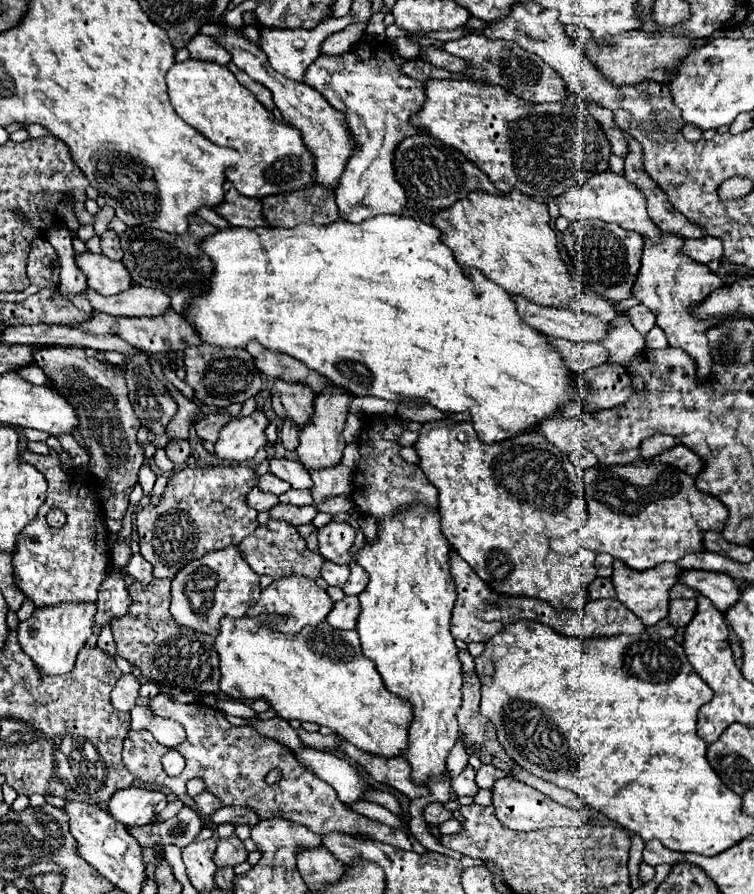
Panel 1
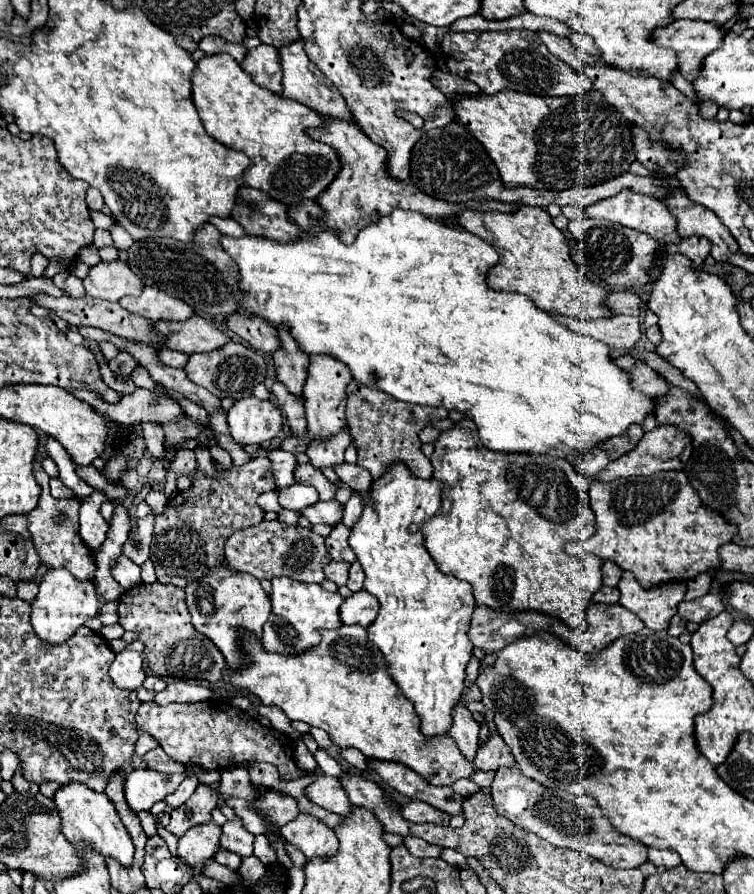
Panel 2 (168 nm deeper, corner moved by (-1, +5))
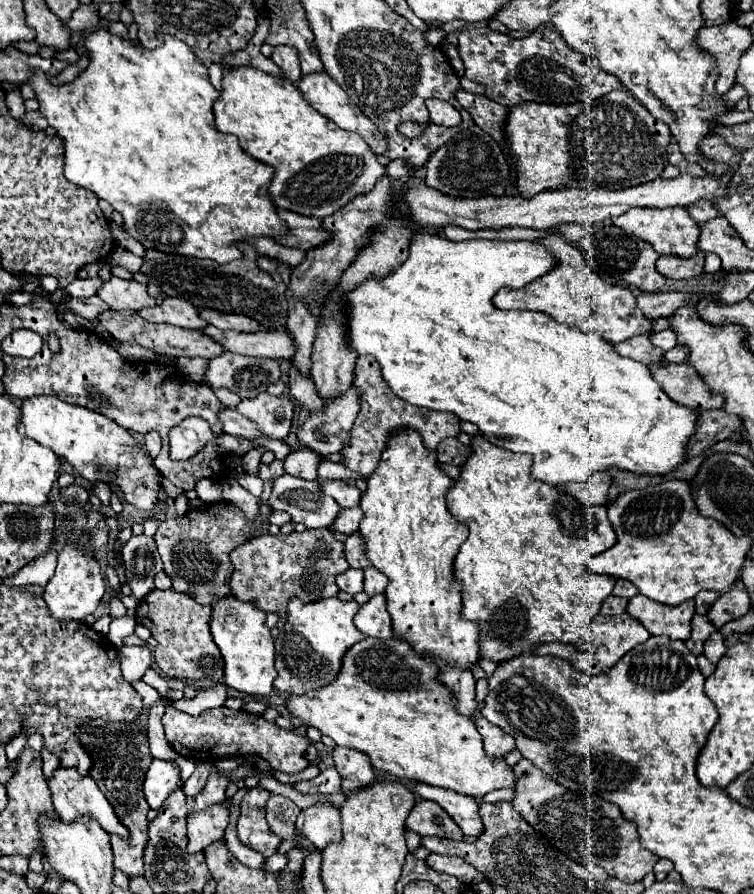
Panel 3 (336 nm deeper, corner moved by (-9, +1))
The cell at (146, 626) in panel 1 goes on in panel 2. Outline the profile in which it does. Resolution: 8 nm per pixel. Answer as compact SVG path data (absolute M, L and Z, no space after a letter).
M136 585L118 599L118 623L126 631L138 631L140 641L146 645L144 657L154 675L158 677L178 677L178 679L202 679L216 683L226 669L226 661L218 647L190 623L190 613L186 609L184 589L174 585Z

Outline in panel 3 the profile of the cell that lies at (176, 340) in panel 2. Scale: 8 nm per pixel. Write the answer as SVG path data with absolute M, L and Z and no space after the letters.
M212 325L202 329L212 341L224 347L224 351L252 355L252 357L270 357L270 359L290 359L294 355L294 341L288 331L266 331L260 335L246 335L238 331L220 331Z

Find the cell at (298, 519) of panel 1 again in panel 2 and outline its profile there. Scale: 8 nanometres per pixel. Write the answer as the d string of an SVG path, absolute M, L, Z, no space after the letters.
M336 499L330 501L318 501L312 507L306 507L304 511L300 511L300 515L308 517L308 521L312 525L316 523L326 523L326 525L336 525L342 521L344 517L344 505L340 505Z

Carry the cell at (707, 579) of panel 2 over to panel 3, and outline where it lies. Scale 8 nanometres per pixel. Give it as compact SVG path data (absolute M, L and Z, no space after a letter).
M700 591L700 593L694 597L694 601L696 601L696 613L704 615L704 613L708 611L708 607L718 599L718 595L720 595L720 593L716 593L716 591Z

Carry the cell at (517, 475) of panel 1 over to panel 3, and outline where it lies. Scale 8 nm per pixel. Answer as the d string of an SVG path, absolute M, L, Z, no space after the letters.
M482 433L474 435L470 447L472 447L472 453L466 459L466 463L460 465L460 479L454 481L454 485L450 487L450 491L446 495L446 503L448 503L450 515L458 523L464 523L468 527L468 537L460 545L458 555L454 557L454 579L462 587L462 601L464 601L462 615L464 615L464 619L472 619L472 621L480 621L482 623L480 625L480 653L482 653L482 657L486 657L486 659L490 659L494 663L502 663L502 661L508 661L508 659L512 659L512 657L528 651L536 643L548 643L548 641L572 643L580 651L592 651L594 653L594 639L592 639L590 623L592 623L592 617L600 613L602 601L612 593L614 577L588 571L586 563L588 563L590 557L606 551L608 547L612 547L616 543L616 533L614 533L610 521L606 519L606 507L588 507L588 505L582 505L576 497L558 491L556 485L534 481L530 477L530 471L526 469L526 455L512 455L510 451L492 445Z

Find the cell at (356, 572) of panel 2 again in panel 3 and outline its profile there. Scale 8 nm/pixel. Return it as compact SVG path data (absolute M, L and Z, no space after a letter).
M368 567L364 569L364 591L374 597L378 593L382 593L388 585L388 577L384 577L384 573L376 571L374 567Z

